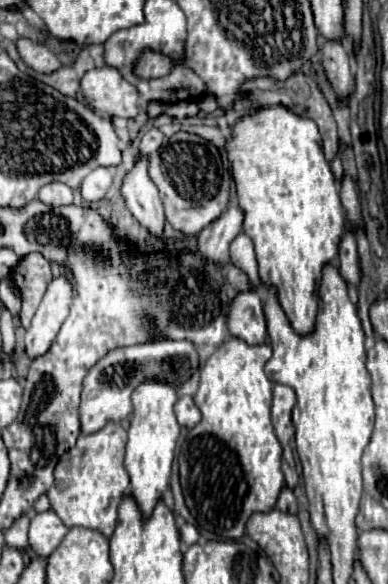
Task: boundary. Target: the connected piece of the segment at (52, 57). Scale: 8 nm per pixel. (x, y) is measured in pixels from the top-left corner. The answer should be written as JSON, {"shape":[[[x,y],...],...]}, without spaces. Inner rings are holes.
{"shape":[[[21,38],[17,42],[17,50],[19,50],[21,58],[25,60],[25,64],[39,74],[53,74],[63,66],[55,52],[51,52],[43,44],[35,44],[33,40]]]}

